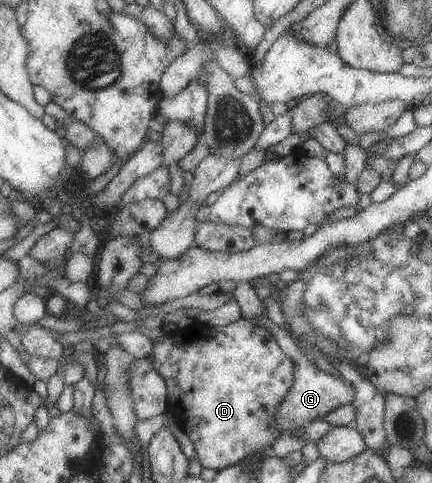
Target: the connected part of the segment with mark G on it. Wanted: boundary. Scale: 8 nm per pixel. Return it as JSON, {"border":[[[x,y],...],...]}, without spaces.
{"border":[[[269,318],[249,321],[258,326],[265,327],[265,329],[269,329],[275,339],[279,341],[279,347],[283,349],[283,353],[290,359],[293,359],[295,363],[296,378],[293,387],[289,390],[289,393],[282,403],[282,407],[276,414],[276,422],[282,429],[282,433],[291,435],[295,430],[305,427],[309,422],[324,419],[325,415],[331,410],[352,403],[356,396],[356,389],[350,381],[343,377],[335,377],[335,375],[330,375],[319,369],[313,361],[307,359],[307,357],[301,353],[296,341],[292,339],[290,334],[280,329]]]}

